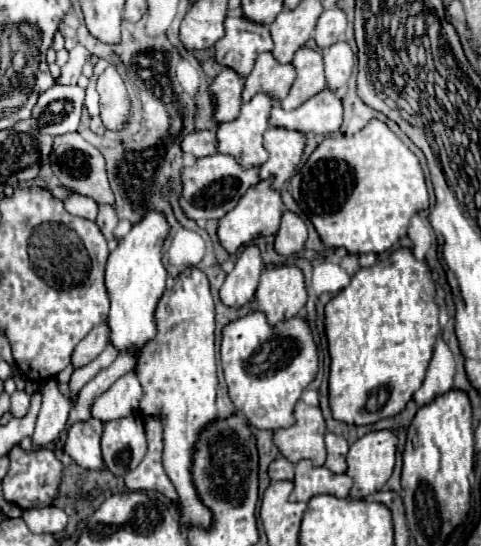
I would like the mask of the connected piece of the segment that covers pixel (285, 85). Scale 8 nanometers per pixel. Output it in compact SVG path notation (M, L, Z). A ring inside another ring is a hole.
M262 53L256 59L252 73L246 77L242 99L248 101L254 93L270 93L276 101L282 101L296 79L296 69L292 63L280 63L272 53Z

